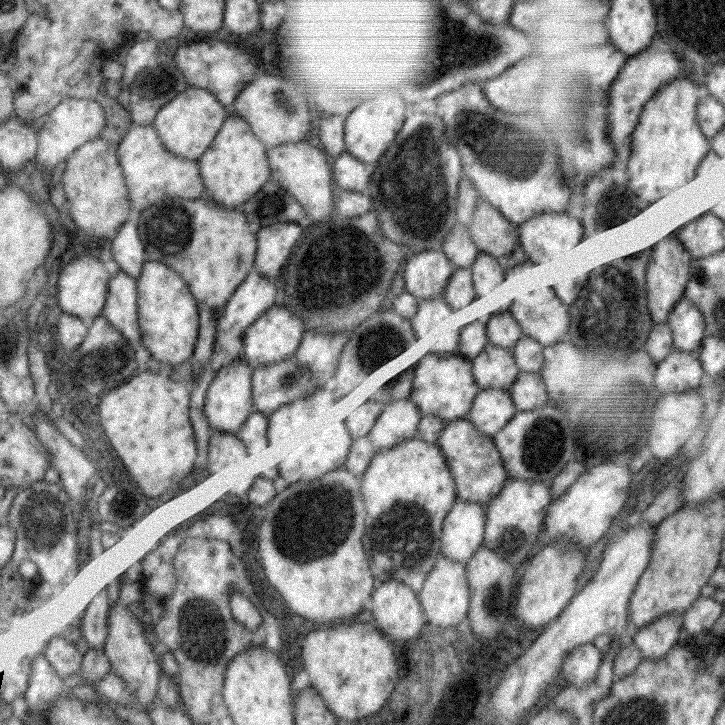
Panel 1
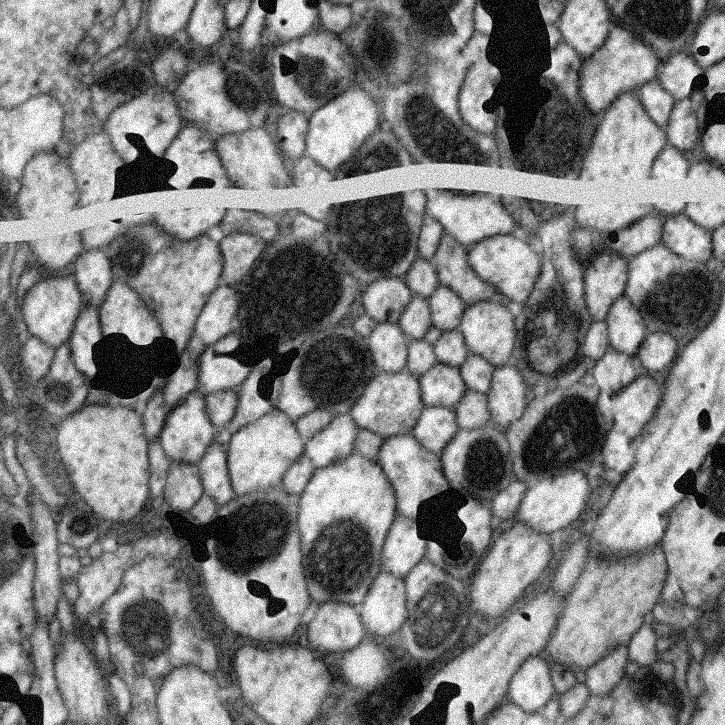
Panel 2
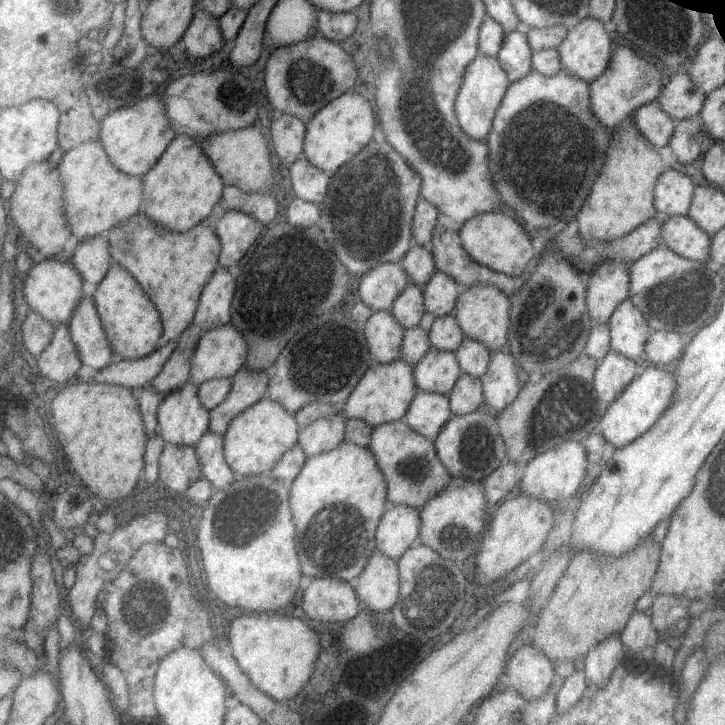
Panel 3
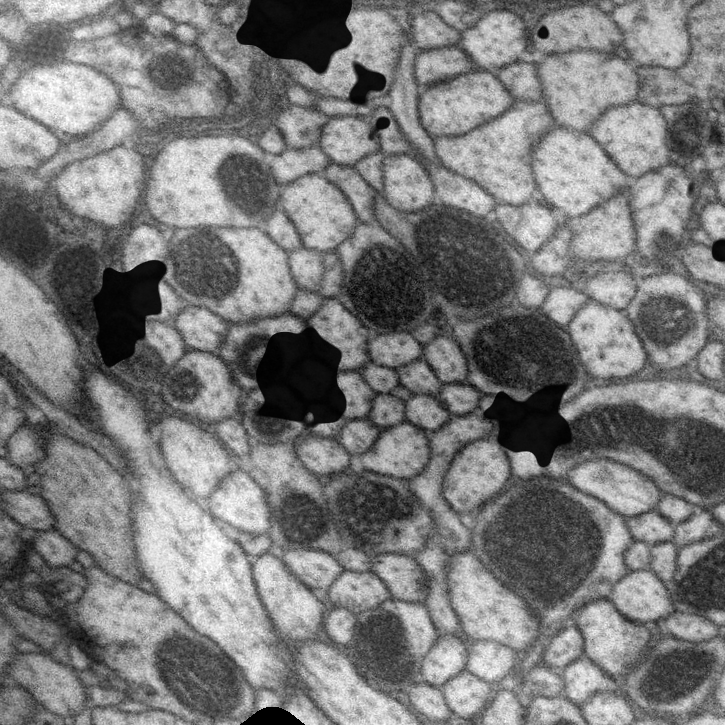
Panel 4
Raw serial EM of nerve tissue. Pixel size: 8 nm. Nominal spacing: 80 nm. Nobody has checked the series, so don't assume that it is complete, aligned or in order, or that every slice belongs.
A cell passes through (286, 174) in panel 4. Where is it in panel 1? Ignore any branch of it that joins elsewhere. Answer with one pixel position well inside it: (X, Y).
(253, 433)

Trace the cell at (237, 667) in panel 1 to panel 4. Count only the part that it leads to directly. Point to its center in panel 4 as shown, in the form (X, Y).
(69, 96)

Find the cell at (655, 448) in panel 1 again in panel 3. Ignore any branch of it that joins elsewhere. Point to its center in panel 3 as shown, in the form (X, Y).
(634, 411)

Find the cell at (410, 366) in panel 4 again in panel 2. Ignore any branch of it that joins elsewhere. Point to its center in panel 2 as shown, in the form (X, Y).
(416, 319)

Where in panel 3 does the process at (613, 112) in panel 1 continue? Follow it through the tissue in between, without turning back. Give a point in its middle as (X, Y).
(628, 82)

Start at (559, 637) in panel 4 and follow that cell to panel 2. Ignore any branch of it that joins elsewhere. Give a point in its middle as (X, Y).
(658, 104)

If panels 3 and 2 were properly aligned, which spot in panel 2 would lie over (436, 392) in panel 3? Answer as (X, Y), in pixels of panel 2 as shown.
(440, 411)

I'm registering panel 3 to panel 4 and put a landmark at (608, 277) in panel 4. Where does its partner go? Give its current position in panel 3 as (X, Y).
(275, 143)

